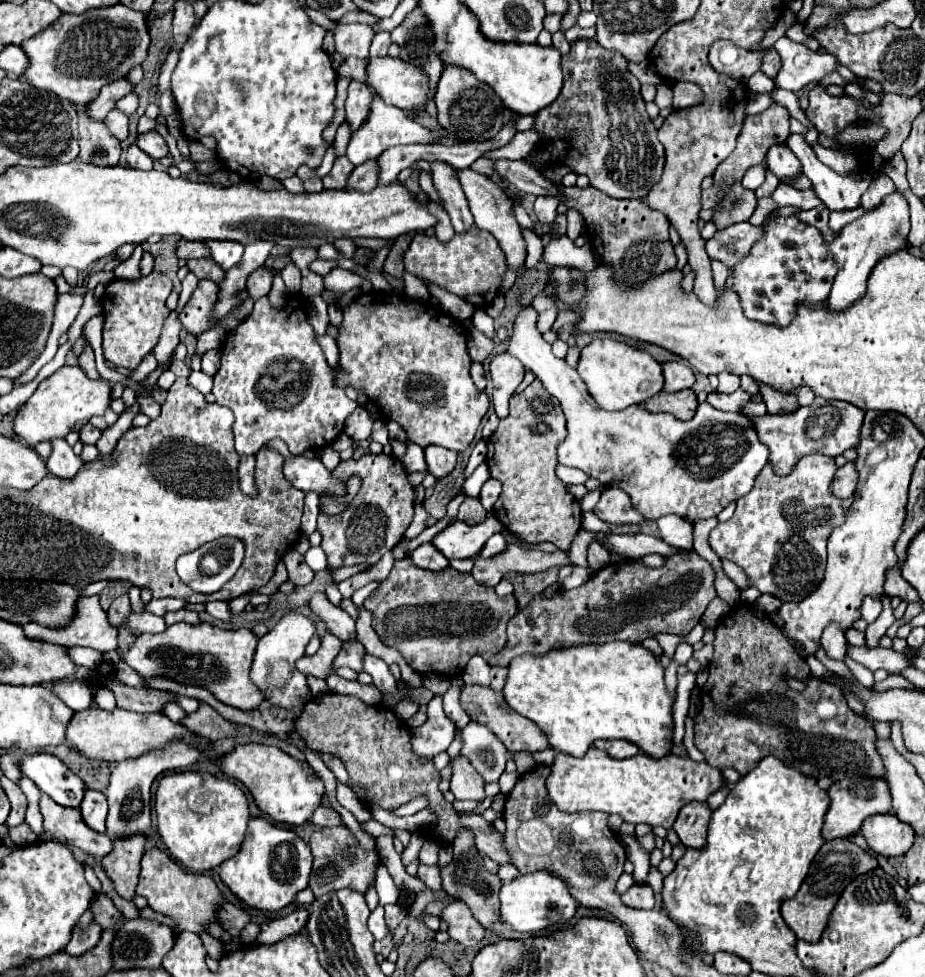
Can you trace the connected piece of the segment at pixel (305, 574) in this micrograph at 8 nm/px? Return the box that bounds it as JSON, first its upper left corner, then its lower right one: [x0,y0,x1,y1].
[283,549,313,587]

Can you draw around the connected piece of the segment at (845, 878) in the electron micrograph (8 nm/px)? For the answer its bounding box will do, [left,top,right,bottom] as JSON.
[781,840,877,942]

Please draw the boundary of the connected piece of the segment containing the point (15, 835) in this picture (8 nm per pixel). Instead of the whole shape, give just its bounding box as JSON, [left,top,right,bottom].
[9,822,35,845]

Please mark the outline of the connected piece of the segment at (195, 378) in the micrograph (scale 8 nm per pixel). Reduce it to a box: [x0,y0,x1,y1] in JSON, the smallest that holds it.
[188,371,213,395]

